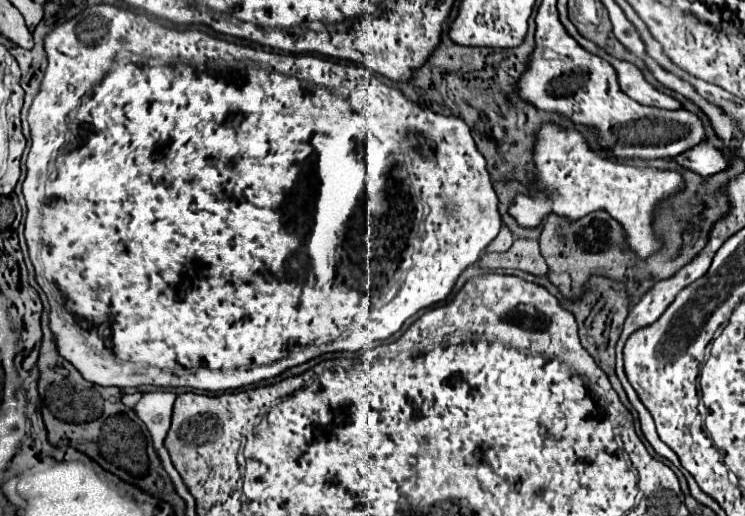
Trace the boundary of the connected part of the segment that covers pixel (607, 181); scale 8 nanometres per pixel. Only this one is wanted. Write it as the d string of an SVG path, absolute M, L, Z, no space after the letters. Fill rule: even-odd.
M546 124L542 130L538 130L534 162L538 166L538 188L534 196L518 196L510 206L510 214L518 220L520 226L536 226L542 218L548 216L548 212L576 220L590 214L592 210L602 208L624 226L628 246L640 258L648 258L660 248L660 240L652 232L652 212L658 200L664 200L672 192L684 188L680 174L672 170L634 168L612 162L592 152L582 134L560 130L554 124Z

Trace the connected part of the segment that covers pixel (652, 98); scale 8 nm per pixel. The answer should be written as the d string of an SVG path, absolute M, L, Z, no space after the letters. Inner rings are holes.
M572 30L572 38L574 38L584 50L588 50L588 52L592 52L592 54L604 58L604 60L608 60L608 62L616 68L620 90L622 90L626 96L634 98L636 102L640 102L640 104L644 104L644 106L652 106L652 108L662 108L662 110L678 110L678 108L680 108L680 102L678 102L678 100L674 100L674 98L668 96L668 94L658 92L654 86L650 86L650 84L644 80L642 72L640 72L634 64L612 58L610 54L606 54L604 50L600 50L594 42L590 42L590 40L586 40L586 38L580 38L578 30Z

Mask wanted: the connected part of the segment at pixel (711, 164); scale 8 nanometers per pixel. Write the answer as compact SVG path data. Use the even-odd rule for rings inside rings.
M698 144L698 146L682 152L680 156L676 156L672 160L678 166L692 170L704 178L712 176L712 174L716 174L728 166L728 160L722 156L722 152L712 148L712 146L706 146L706 144Z

